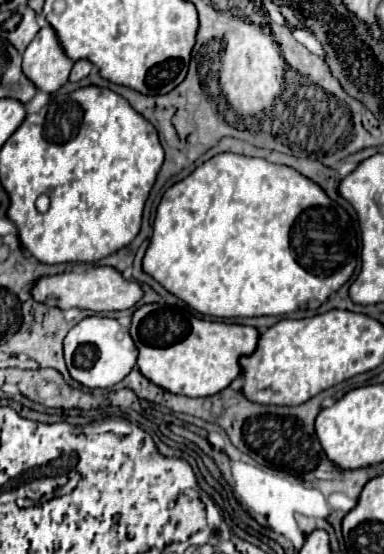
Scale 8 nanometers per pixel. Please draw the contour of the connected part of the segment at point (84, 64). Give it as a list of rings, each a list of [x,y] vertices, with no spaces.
[[[77,60],[75,64],[73,64],[73,70],[71,70],[71,76],[69,76],[69,80],[71,82],[79,82],[79,80],[83,80],[89,72],[91,72],[91,62],[89,60]]]

